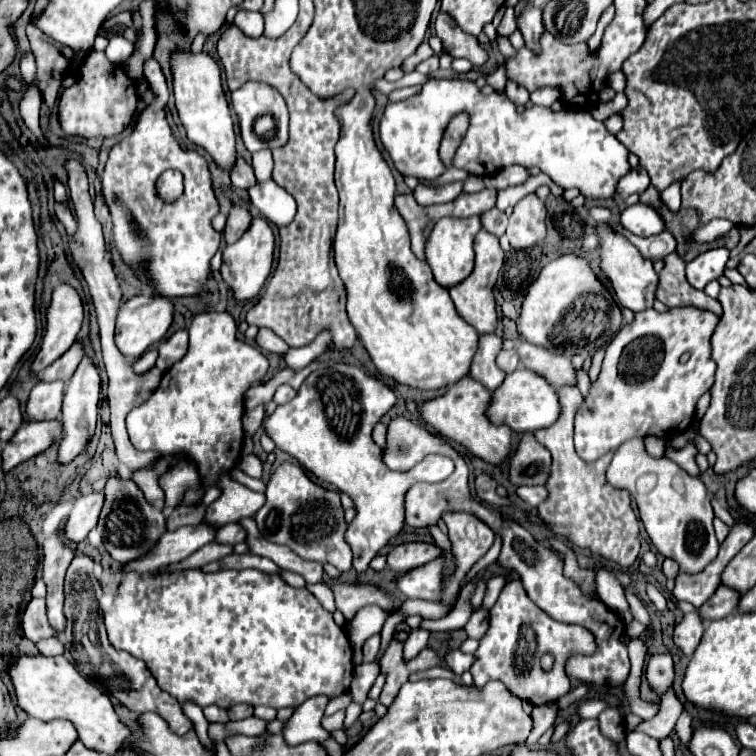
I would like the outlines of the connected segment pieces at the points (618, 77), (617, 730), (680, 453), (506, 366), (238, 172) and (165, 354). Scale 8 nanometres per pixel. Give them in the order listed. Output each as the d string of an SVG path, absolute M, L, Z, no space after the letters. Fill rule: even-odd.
M616 70L616 72L612 72L612 74L606 78L606 82L608 82L608 86L612 86L616 92L622 92L624 86L626 86L626 76L622 74L622 70Z
M606 708L602 714L600 714L600 730L602 734L606 734L610 740L614 742L622 742L626 738L626 732L624 732L624 724L622 724L622 718L618 714L616 708Z
M688 442L682 450L672 450L670 452L670 448L666 448L666 456L668 458L672 458L674 462L678 462L690 476L700 476L700 468L696 466L696 454L698 454L698 450L696 450L696 446L694 442Z
M502 350L496 360L498 368L502 368L506 374L512 374L512 370L518 368L518 352L516 350Z
M239 154L230 172L230 179L233 186L244 190L257 182L252 167Z
M178 330L168 340L160 342L160 356L156 366L162 372L166 372L174 362L184 358L186 350L188 350L188 330Z

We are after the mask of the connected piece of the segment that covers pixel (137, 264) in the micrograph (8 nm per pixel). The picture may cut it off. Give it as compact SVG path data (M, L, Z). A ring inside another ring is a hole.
M152 57L143 67L143 76L156 98L140 112L135 128L126 138L122 138L108 156L102 172L102 198L112 214L114 224L114 244L124 258L124 262L136 272L142 284L152 286L160 296L198 296L212 276L210 260L220 248L222 236L212 228L212 218L220 212L218 198L212 188L212 176L208 162L196 150L186 150L174 138L172 128L166 122L166 106L170 92L160 64ZM166 170L178 170L184 176L184 192L174 202L166 202L156 192L156 180Z

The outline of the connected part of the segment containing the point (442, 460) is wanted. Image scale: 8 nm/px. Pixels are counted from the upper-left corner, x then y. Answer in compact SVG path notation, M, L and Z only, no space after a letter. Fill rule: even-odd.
M336 364L326 370L312 372L304 384L300 386L294 400L290 400L284 406L278 406L274 414L270 414L264 422L264 430L270 434L270 438L276 442L276 446L290 456L294 456L308 472L312 472L322 482L334 484L338 490L348 494L354 502L356 518L346 528L346 542L350 544L354 552L354 570L364 572L370 564L370 560L394 538L406 528L406 516L404 516L404 496L410 490L414 482L442 482L454 472L454 462L446 456L426 456L418 466L414 466L410 472L392 472L382 462L382 450L372 440L372 428L384 416L396 402L394 392L382 384L380 380L368 376L364 370L350 366L350 364Z

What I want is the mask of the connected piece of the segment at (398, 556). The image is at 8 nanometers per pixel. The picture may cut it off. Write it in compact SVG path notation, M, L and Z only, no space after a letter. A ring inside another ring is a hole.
M404 542L390 550L386 562L394 574L406 574L406 570L414 570L414 566L432 562L438 556L438 546L430 546L428 542Z

